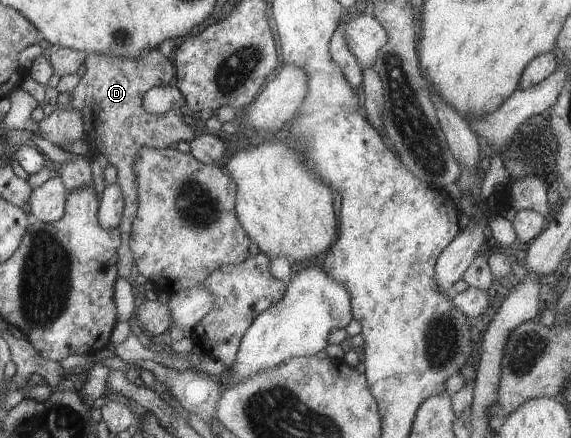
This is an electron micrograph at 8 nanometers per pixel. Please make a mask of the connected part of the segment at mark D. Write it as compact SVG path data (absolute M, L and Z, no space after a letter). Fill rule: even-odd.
M158 48L143 54L140 59L109 57L88 53L83 60L84 74L72 90L57 96L60 109L78 111L83 120L85 138L93 155L102 153L107 163L117 172L115 183L123 196L123 211L117 226L121 243L116 249L117 276L128 279L132 268L132 253L129 247L131 224L137 209L136 181L133 175L133 162L138 149L150 147L165 149L175 147L179 140L189 143L197 135L182 121L177 110L152 114L141 107L143 94L152 87L165 87L174 81L173 63L160 54Z

